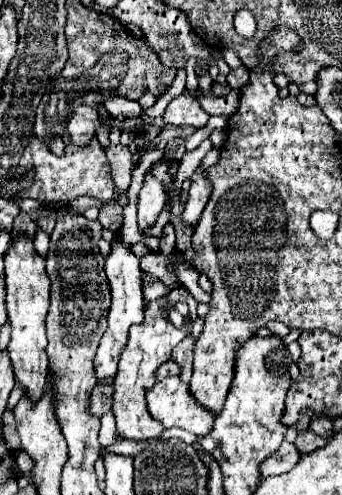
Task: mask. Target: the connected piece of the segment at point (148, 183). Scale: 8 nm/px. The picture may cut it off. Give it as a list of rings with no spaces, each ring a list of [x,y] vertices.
[[[151,169],[145,173],[145,179],[143,179],[143,187],[139,191],[139,201],[137,201],[137,207],[139,207],[139,213],[137,213],[137,223],[139,223],[139,229],[143,231],[145,227],[153,225],[157,215],[161,213],[163,205],[167,201],[167,193],[165,193],[165,187],[163,183],[151,173]]]

